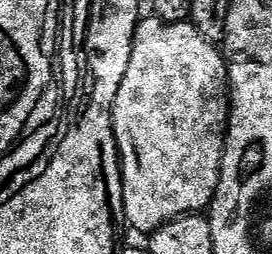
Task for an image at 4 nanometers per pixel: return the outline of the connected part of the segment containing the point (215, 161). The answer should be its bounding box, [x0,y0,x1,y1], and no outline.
[113,16,231,236]

